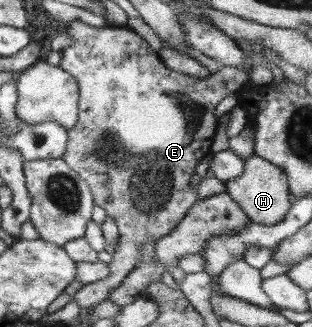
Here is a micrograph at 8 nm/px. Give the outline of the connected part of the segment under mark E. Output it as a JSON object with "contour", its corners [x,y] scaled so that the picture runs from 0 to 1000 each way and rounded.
{"contour":[[[234,61],[215,101],[240,128],[208,147],[189,202],[247,248],[253,278],[250,370],[218,398],[218,437],[199,486],[285,566],[301,624],[340,642],[375,688],[378,740],[343,850],[266,872],[234,905],[260,948],[311,933],[378,878],[446,804],[449,758],[474,734],[542,716],[635,612],[635,578],[612,569],[638,495],[673,471],[699,373],[689,327],[724,297],[760,284],[795,251],[808,168],[840,162],[843,125],[804,131],[808,159],[785,165],[772,205],[715,202],[657,245],[625,245],[587,220],[548,214],[510,180],[484,141],[410,80],[301,83]]]}

